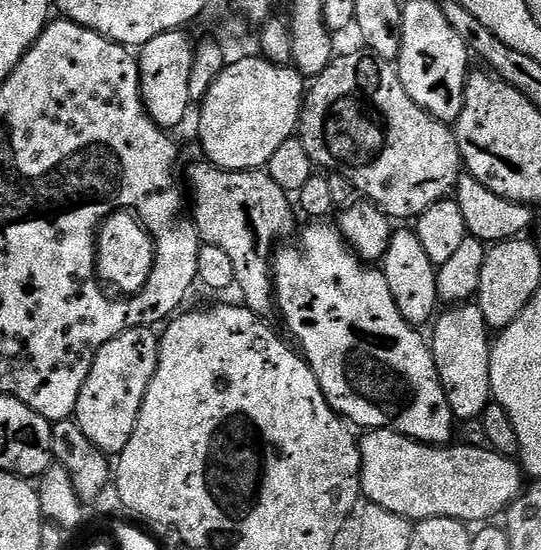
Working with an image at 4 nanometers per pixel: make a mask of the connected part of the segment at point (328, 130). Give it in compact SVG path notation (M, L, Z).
M370 53L362 54L340 54L332 58L331 64L320 75L314 76L312 83L315 84L312 87L310 84L303 100L297 135L303 140L305 153L309 153L316 168L344 175L352 188L363 194L360 196L364 200L375 204L392 220L415 221L433 204L448 198L459 182L463 158L459 156L455 132L415 104L413 97L405 93L398 70L390 62Z

